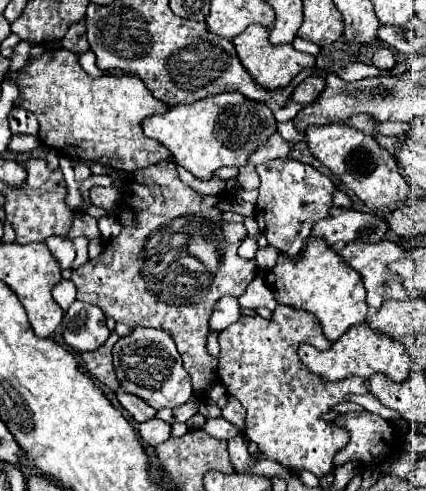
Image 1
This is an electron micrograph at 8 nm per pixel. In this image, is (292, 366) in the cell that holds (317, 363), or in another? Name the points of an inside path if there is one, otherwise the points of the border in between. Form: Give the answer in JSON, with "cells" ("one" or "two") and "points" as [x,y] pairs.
{"cells":"two","points":[[300,346],[297,352],[307,370],[327,381]]}

